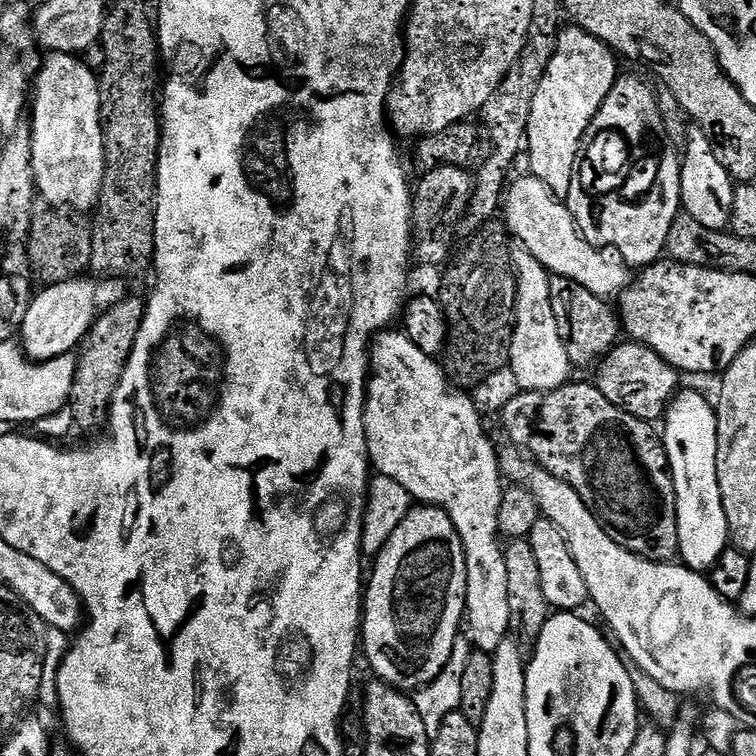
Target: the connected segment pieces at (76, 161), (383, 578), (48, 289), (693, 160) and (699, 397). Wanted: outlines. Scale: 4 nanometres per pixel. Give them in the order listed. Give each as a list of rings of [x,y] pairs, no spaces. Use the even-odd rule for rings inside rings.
[[[47,53],[35,73],[34,95],[30,100],[32,169],[36,191],[48,203],[45,205],[64,210],[69,204],[80,212],[91,213],[100,202],[101,182],[98,177],[104,126],[100,120],[97,73],[92,73],[81,60],[77,55]]]
[[[416,506],[409,512],[408,517],[390,534],[386,546],[381,550],[379,556],[375,557],[372,568],[372,577],[367,577],[366,591],[362,596],[362,656],[368,659],[370,667],[376,671],[375,679],[391,686],[398,688],[405,694],[415,693],[417,690],[424,688],[427,684],[432,684],[438,674],[450,662],[452,651],[456,641],[462,632],[462,625],[466,620],[466,605],[468,603],[468,579],[466,578],[466,558],[464,557],[464,547],[458,538],[458,532],[452,519],[445,514],[442,508],[433,508],[431,506]]]
[[[77,278],[41,287],[33,295],[20,327],[18,340],[25,356],[39,362],[75,353],[97,318],[125,300],[124,288],[125,281],[109,278]]]
[[[695,126],[691,127],[687,131],[685,142],[686,154],[684,153],[680,170],[681,207],[685,215],[694,218],[700,226],[725,231],[731,225],[735,183],[729,172],[714,156],[712,143],[704,131]]]
[[[677,391],[672,398],[672,403],[668,406],[668,411],[662,417],[662,439],[664,449],[668,455],[668,468],[672,471],[672,480],[680,482],[712,482],[712,476],[716,473],[716,463],[718,462],[718,430],[716,429],[716,409],[700,392]]]

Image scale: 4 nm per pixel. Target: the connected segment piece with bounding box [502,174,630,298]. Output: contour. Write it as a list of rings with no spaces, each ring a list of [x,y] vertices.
[[[524,174],[516,179],[507,185],[502,201],[502,220],[515,243],[522,246],[525,252],[534,254],[534,258],[538,258],[538,262],[542,262],[544,269],[552,276],[573,280],[595,296],[619,297],[630,283],[629,265],[615,252],[594,248],[590,241],[585,240],[576,228],[567,203],[553,194],[539,178]]]

